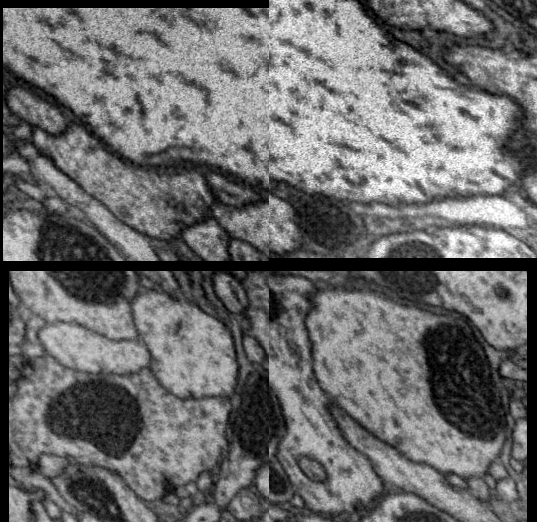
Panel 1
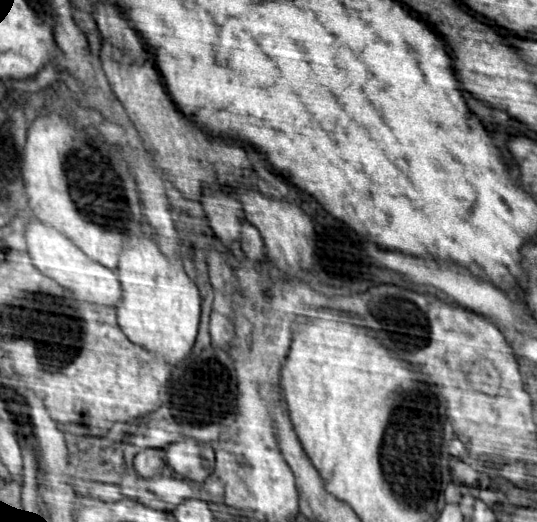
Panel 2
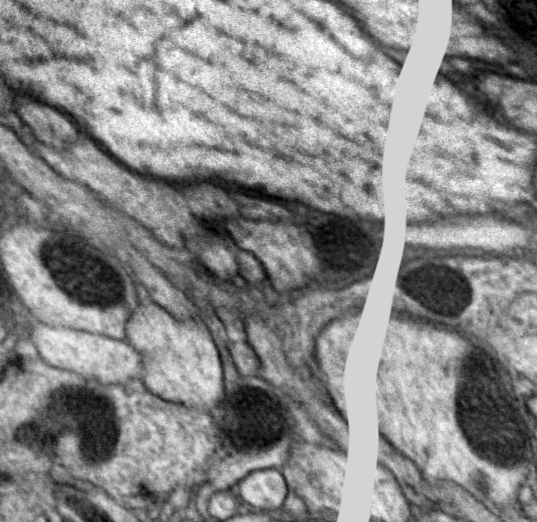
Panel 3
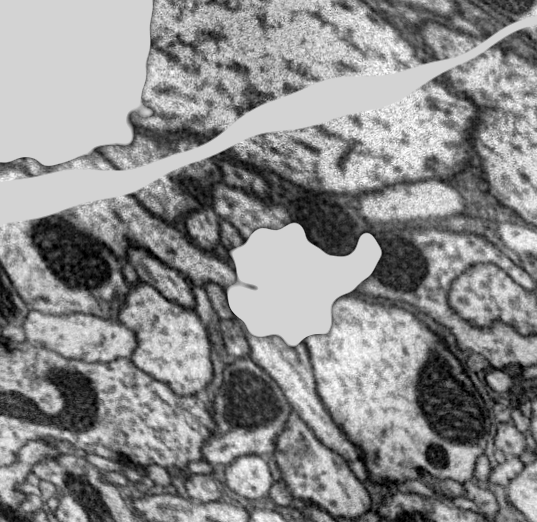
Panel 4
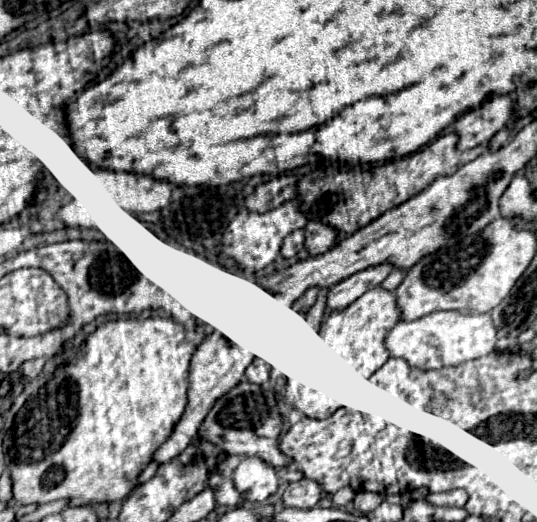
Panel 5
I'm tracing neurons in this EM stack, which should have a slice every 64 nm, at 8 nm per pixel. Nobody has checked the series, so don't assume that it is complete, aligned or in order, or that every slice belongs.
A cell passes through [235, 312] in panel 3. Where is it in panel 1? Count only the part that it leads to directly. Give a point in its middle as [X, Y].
[227, 288]

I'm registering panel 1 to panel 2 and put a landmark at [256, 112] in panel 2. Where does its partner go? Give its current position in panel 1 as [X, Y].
[201, 137]

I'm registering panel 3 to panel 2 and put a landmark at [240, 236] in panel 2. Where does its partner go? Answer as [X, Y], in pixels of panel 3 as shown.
[234, 263]

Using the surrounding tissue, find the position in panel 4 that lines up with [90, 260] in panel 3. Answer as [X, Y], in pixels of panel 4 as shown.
[76, 236]

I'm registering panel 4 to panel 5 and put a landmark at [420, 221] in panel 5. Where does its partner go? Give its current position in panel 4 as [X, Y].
[108, 212]

